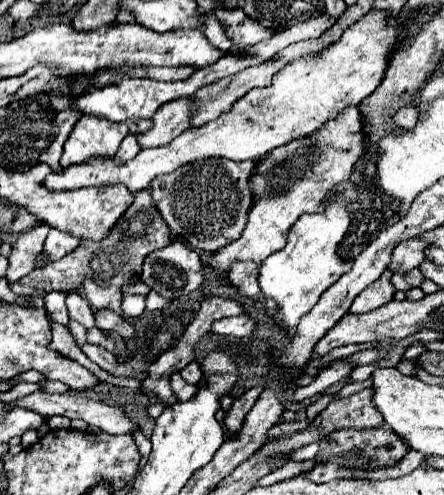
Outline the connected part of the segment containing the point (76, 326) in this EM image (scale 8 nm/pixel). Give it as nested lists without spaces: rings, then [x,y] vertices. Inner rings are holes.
[[[70,320],[68,329],[79,347],[82,347],[84,344],[87,343],[86,340],[87,329],[83,327],[81,324],[74,320]]]

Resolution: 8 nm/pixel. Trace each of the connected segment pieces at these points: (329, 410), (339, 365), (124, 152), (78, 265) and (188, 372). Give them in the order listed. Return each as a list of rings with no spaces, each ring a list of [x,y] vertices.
[[[366,388],[348,398],[332,400],[318,416],[320,416],[320,424],[324,424],[324,432],[332,432],[332,428],[384,426],[384,418],[372,404],[372,388]]]
[[[348,360],[332,362],[330,366],[322,368],[322,372],[318,374],[318,378],[312,384],[298,388],[296,394],[294,394],[294,400],[306,400],[306,398],[312,398],[318,392],[324,392],[328,386],[332,386],[332,384],[344,380],[346,376],[350,376],[352,370],[354,370],[354,366]]]
[[[128,134],[128,136],[122,140],[122,144],[120,144],[118,152],[116,152],[116,162],[124,162],[124,160],[136,158],[136,154],[140,152],[140,144],[136,144],[136,136],[138,136],[138,134]]]
[[[140,190],[140,192],[136,192],[134,202],[128,206],[128,212],[124,212],[124,216],[120,216],[120,220],[116,222],[116,228],[112,228],[112,232],[108,232],[108,238],[100,240],[100,244],[96,244],[92,240],[82,240],[74,252],[70,252],[68,256],[64,256],[58,262],[52,262],[52,264],[46,264],[44,268],[32,270],[18,282],[10,284],[10,288],[14,294],[30,294],[30,296],[42,298],[52,290],[62,290],[62,292],[80,290],[84,276],[92,276],[96,280],[96,284],[100,284],[100,286],[110,286],[110,284],[122,286],[124,282],[140,280],[140,270],[142,270],[144,258],[152,250],[166,246],[168,242],[170,242],[170,228],[168,228],[168,224],[164,224],[164,218],[160,216],[156,204],[152,204],[152,192]]]
[[[193,360],[180,371],[180,374],[186,382],[194,385],[198,384],[202,378],[202,371],[199,362],[197,360]]]

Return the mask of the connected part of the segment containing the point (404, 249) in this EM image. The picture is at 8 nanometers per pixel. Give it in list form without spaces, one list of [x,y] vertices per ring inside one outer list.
[[[410,238],[410,240],[404,240],[400,242],[396,248],[394,248],[394,254],[392,254],[392,262],[390,262],[390,268],[394,272],[410,272],[414,268],[420,266],[420,262],[424,260],[424,250],[426,250],[426,240],[422,238]]]

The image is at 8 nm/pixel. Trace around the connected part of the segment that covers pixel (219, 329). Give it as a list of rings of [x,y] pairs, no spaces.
[[[240,314],[240,316],[228,316],[228,318],[220,318],[212,324],[212,334],[216,336],[234,336],[234,338],[244,338],[250,336],[254,330],[254,322],[252,318]]]

